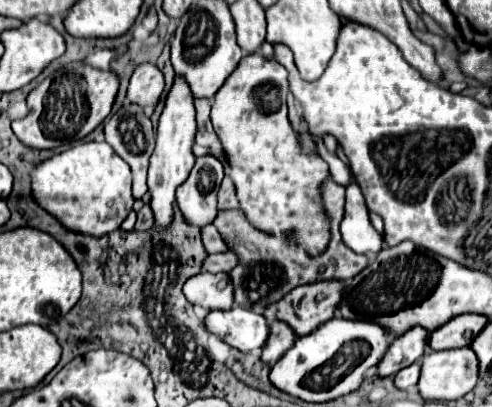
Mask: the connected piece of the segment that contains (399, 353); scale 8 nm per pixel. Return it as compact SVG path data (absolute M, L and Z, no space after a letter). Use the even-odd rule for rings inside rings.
M412 328L406 334L398 336L378 364L380 376L394 376L398 370L414 364L426 350L426 338L428 330L424 328Z

